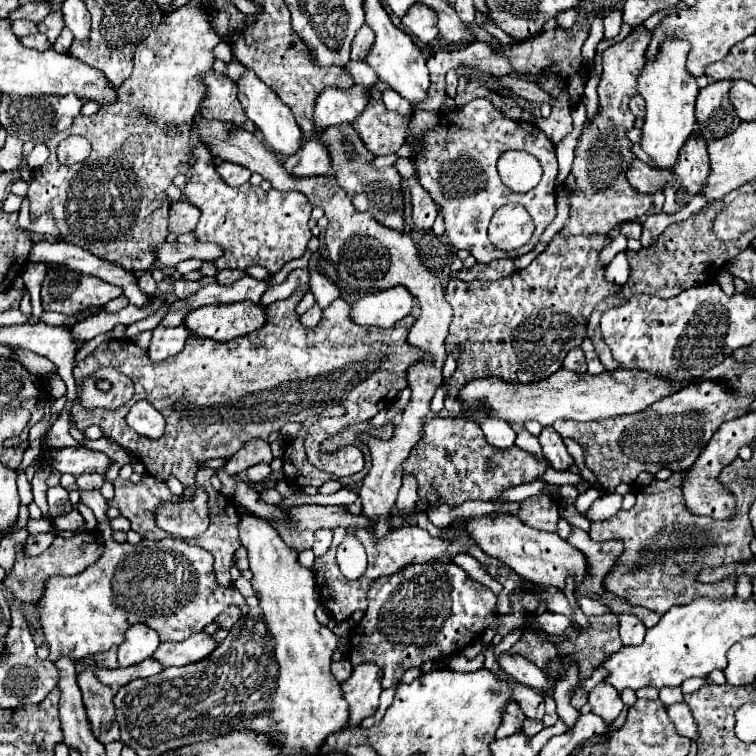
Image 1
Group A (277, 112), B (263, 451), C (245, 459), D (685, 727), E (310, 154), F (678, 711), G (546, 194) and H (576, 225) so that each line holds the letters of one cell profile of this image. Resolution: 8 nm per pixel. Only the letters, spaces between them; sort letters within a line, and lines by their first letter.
A
B C
D F
E
G
H

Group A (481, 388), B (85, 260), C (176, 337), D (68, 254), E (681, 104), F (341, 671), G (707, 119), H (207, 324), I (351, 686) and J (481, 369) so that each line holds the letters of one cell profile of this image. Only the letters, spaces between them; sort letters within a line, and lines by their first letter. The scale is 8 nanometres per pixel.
A
B D
C
E
F
G
H
I
J

